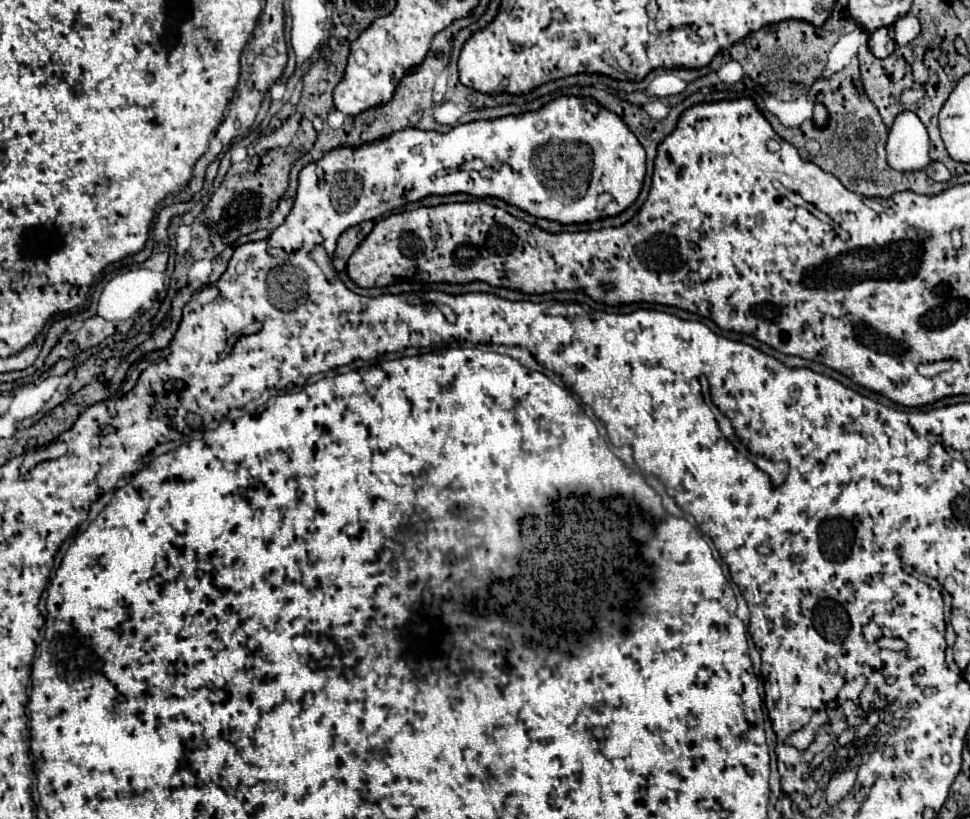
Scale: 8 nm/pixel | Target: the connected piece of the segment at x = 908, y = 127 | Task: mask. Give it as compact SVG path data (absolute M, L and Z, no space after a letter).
M902 113L896 117L888 143L888 165L896 171L918 171L930 163L928 157L928 133L914 113Z

